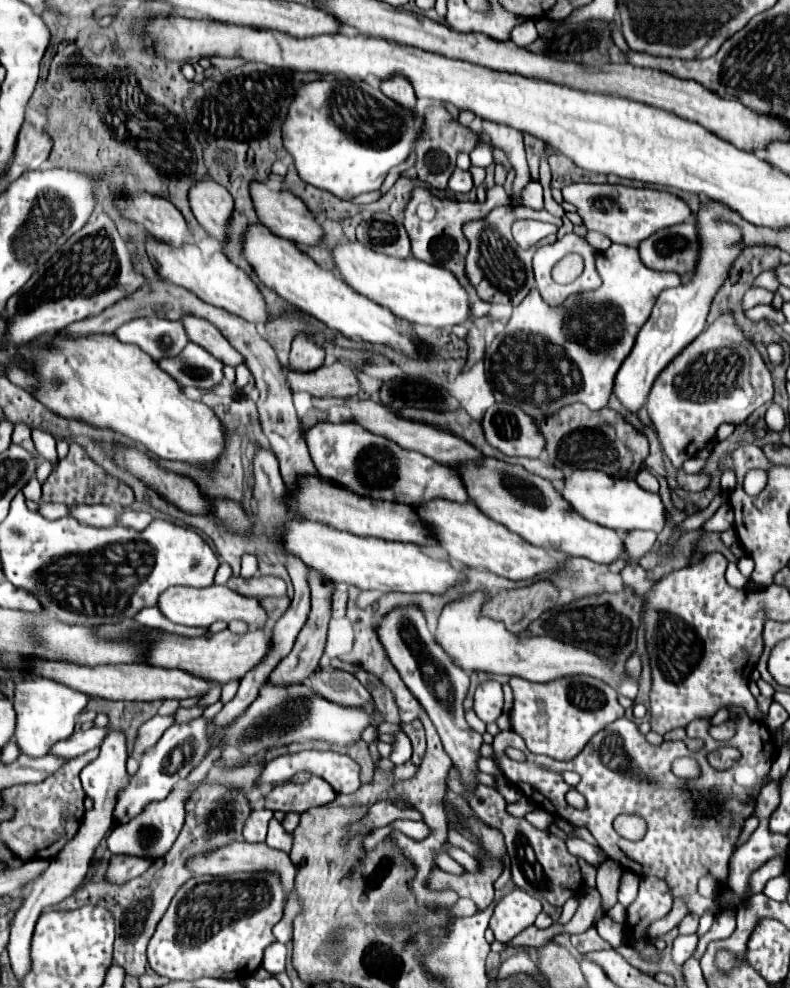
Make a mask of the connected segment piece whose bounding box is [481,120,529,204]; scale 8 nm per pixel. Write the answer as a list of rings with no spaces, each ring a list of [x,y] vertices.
[[[481,120],[481,128],[491,138],[491,142],[499,144],[501,150],[507,150],[507,156],[511,158],[511,166],[516,174],[513,182],[513,188],[515,188],[513,204],[517,204],[517,194],[529,182],[529,166],[527,166],[526,152],[523,148],[523,134],[511,126],[503,126],[489,120]]]

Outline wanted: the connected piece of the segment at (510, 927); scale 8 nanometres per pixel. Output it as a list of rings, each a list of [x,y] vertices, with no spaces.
[[[511,890],[495,906],[495,914],[489,926],[495,932],[495,940],[509,942],[523,928],[531,926],[541,912],[541,902],[525,894],[523,890]]]

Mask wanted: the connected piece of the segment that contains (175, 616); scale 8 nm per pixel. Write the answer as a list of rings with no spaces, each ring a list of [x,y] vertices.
[[[209,586],[209,588],[167,588],[157,602],[157,608],[161,610],[161,614],[175,622],[175,624],[183,624],[183,626],[203,626],[209,628],[213,622],[223,620],[223,622],[231,622],[231,620],[243,620],[249,626],[265,626],[267,622],[267,614],[263,614],[263,608],[259,606],[259,600],[255,598],[245,598],[241,594],[235,594],[233,590],[229,590],[227,586]]]

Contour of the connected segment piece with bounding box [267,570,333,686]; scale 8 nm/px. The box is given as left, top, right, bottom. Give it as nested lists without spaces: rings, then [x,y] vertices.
[[[309,570],[309,588],[311,588],[311,612],[309,618],[303,626],[303,630],[297,636],[297,642],[293,650],[273,668],[269,674],[269,682],[275,686],[291,686],[291,684],[303,684],[319,664],[319,658],[322,657],[327,642],[327,624],[331,618],[331,594],[333,594],[333,582],[323,578],[319,572]]]

